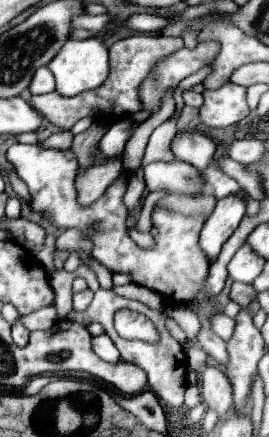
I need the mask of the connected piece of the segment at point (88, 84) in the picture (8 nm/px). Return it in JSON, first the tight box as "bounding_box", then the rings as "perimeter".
{"bounding_box":[48,38,108,96],"perimeter":[[[70,38],[56,54],[56,58],[48,64],[48,68],[56,78],[56,92],[60,92],[62,96],[76,96],[104,84],[104,80],[108,78],[108,48],[100,38]]]}

